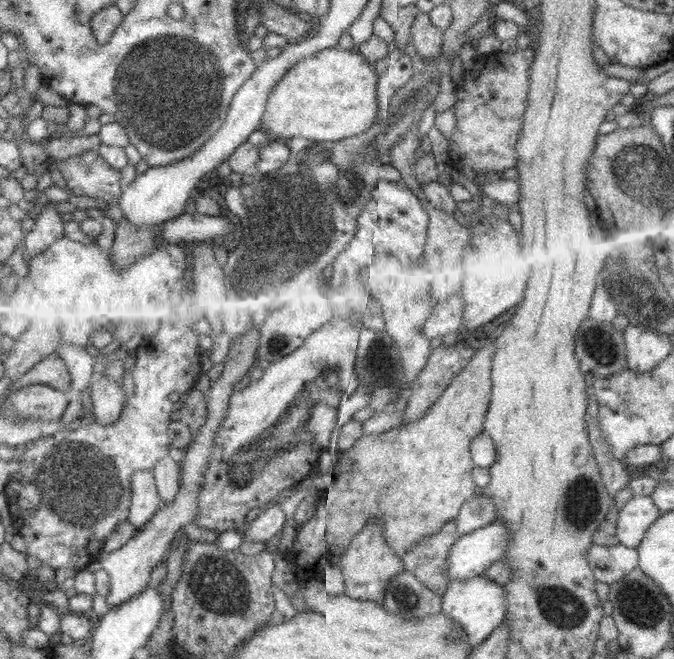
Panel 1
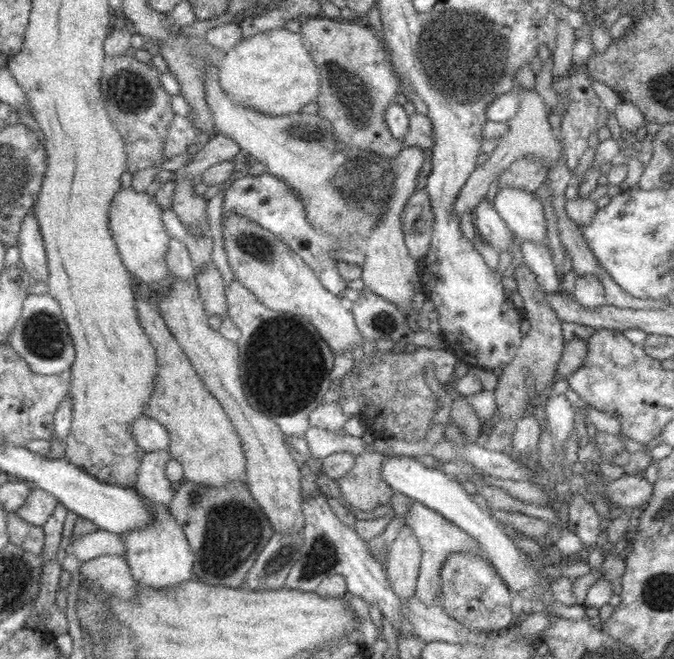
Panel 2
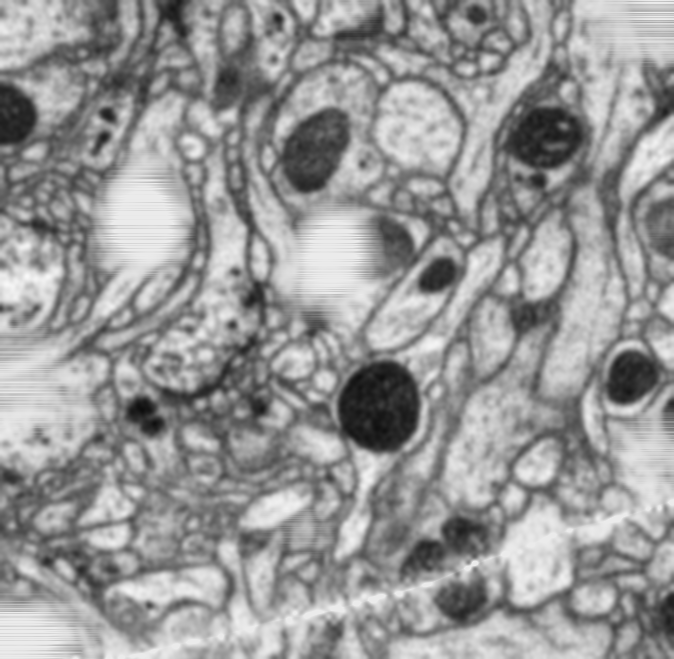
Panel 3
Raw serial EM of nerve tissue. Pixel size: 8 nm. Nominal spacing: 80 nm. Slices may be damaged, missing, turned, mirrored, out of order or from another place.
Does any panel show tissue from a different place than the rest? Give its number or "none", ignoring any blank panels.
none

